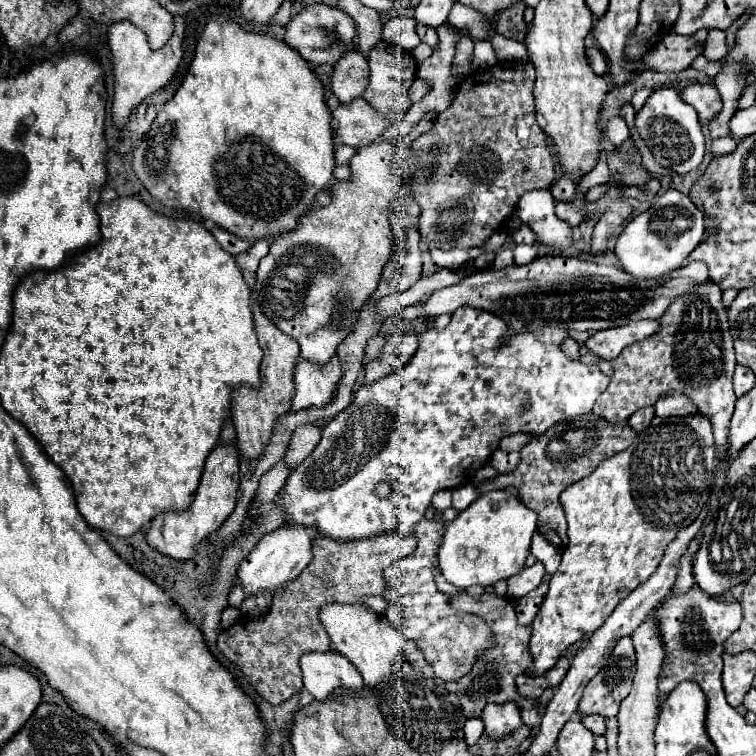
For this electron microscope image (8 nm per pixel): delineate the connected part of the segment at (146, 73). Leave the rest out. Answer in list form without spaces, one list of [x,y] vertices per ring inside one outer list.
[[[175,15],[175,31],[165,47],[151,51],[147,47],[147,35],[131,23],[113,23],[109,27],[109,45],[113,53],[113,75],[115,75],[115,97],[113,97],[113,121],[117,127],[123,127],[131,109],[139,105],[147,95],[155,93],[167,85],[181,61],[183,55],[183,35],[185,35],[185,17]]]

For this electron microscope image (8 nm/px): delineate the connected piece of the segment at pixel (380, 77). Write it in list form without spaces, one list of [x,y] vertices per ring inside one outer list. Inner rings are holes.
[[[381,41],[373,47],[373,51],[369,55],[369,69],[371,69],[371,77],[369,77],[369,87],[363,93],[363,99],[369,101],[381,113],[403,117],[405,115],[403,111],[407,111],[411,107],[407,91],[417,77],[417,63],[411,57],[411,53],[393,43]]]

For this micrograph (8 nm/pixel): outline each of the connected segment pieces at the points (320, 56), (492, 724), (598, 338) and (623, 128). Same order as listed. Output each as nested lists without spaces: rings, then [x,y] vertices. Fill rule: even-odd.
[[[307,5],[303,11],[299,11],[289,23],[285,33],[285,43],[291,45],[299,55],[313,65],[335,65],[345,53],[355,49],[355,37],[357,37],[357,25],[355,21],[343,13],[337,7],[329,5]]]
[[[503,703],[503,705],[487,705],[483,709],[481,721],[485,723],[485,735],[493,741],[501,741],[509,737],[517,727],[521,727],[519,709],[515,703]]]
[[[637,321],[637,323],[627,323],[623,327],[613,327],[613,329],[603,329],[593,333],[585,345],[599,357],[603,359],[613,359],[619,355],[619,351],[635,341],[643,341],[649,335],[659,331],[659,321]]]
[[[611,117],[611,119],[605,123],[603,135],[605,135],[605,139],[607,139],[609,143],[613,143],[613,145],[617,147],[617,145],[621,145],[621,143],[631,135],[631,131],[629,131],[627,123],[625,123],[621,117]]]

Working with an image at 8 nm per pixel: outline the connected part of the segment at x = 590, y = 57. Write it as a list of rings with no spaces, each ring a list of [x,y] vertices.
[[[589,47],[589,49],[587,49],[587,61],[589,61],[589,67],[593,69],[593,73],[605,75],[605,71],[607,71],[607,61],[605,61],[605,55],[603,55],[601,49]]]

